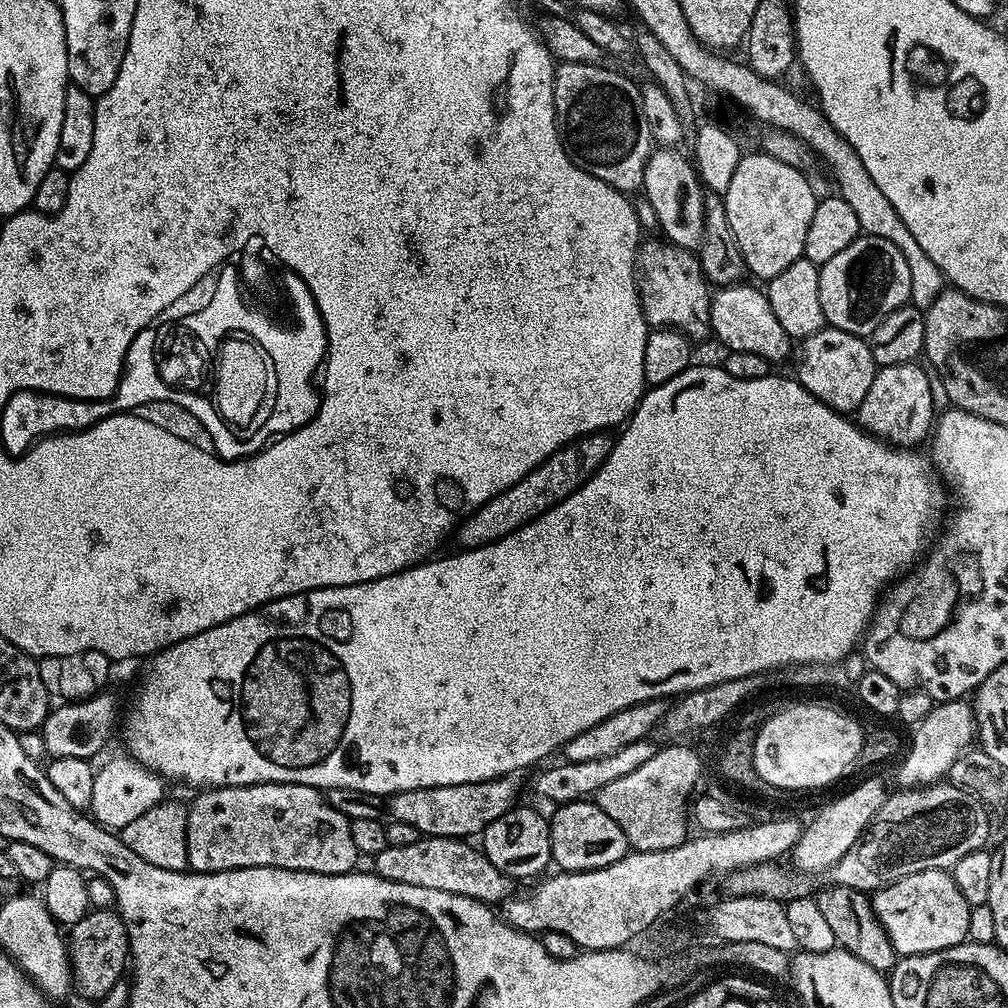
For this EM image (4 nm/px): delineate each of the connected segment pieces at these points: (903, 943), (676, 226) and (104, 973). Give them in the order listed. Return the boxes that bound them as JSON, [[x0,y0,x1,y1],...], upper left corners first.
[[871,868,972,957],[643,147,706,249],[66,908,130,1002]]

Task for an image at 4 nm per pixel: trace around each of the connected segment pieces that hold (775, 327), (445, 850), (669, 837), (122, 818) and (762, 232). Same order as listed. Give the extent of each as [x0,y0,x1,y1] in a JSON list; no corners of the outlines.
[[710,282,794,362],[374,836,514,906],[594,742,700,852],[91,754,166,830],[722,155,818,282]]

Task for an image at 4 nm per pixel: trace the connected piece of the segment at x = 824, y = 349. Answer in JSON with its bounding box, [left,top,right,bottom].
[794,326,878,413]

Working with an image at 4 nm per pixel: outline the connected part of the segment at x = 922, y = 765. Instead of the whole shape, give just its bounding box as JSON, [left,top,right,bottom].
[900,698,978,788]

